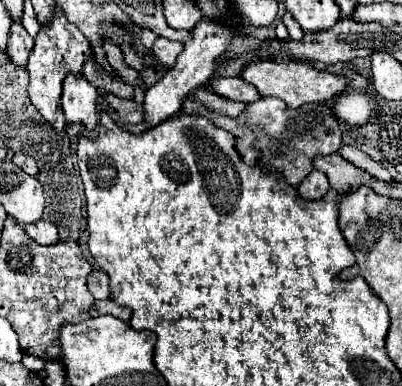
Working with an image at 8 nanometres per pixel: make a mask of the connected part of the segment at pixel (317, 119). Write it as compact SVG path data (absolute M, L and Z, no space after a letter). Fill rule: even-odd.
M261 98L257 102L247 104L247 110L239 118L225 118L221 114L209 112L205 106L193 100L185 100L181 112L203 114L209 120L213 120L217 126L235 134L237 150L247 164L263 162L265 166L281 172L285 180L293 186L299 186L299 182L313 170L311 158L315 154L333 154L341 146L339 120L333 116L333 110L321 102L305 104L301 108L289 108L283 100Z

